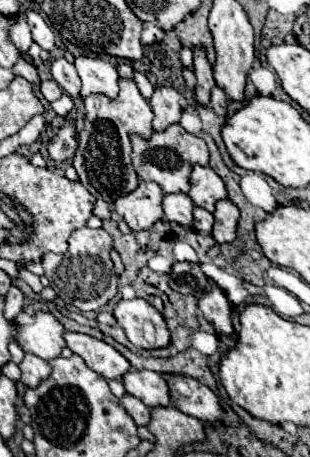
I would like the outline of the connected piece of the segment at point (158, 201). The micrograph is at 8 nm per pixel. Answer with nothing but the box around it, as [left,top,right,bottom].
[114,181,164,231]

